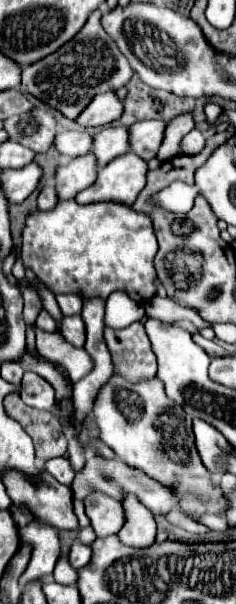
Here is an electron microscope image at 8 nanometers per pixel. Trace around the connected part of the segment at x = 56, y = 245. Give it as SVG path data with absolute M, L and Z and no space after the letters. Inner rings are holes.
M74 200L58 202L56 208L48 212L36 212L26 218L22 230L22 250L20 258L26 268L34 270L34 274L44 282L44 286L54 294L76 294L82 300L102 298L106 300L110 292L122 290L128 296L148 296L148 300L156 294L152 284L154 272L154 254L158 250L156 236L152 230L150 218L134 212L130 206L112 204L112 202L96 202L80 206Z

